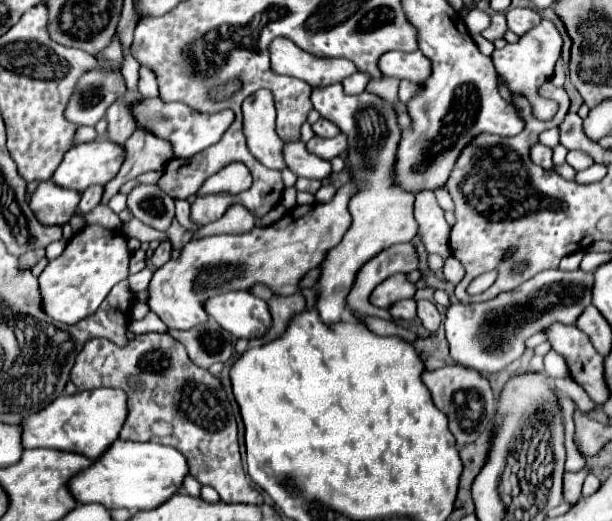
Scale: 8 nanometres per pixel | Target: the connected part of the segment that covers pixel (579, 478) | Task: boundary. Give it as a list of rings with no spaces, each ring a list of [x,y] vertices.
[[[582,470],[582,472],[564,472],[564,502],[566,504],[576,504],[580,500],[580,490],[582,490],[582,482],[584,482],[584,476],[588,472]]]

